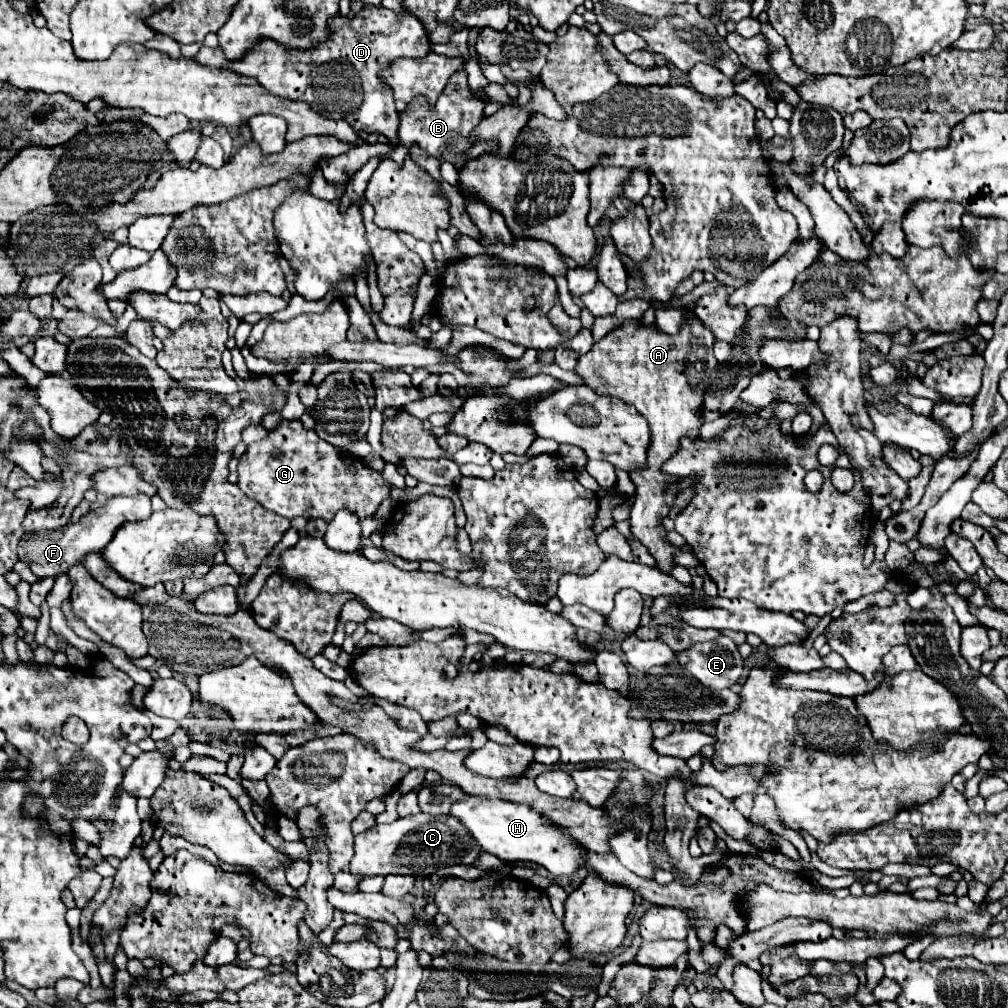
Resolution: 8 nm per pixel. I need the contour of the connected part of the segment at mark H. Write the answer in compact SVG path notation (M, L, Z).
M465 796L461 802L455 802L451 806L449 816L457 818L485 852L501 858L507 864L535 862L547 868L553 878L571 876L573 872L585 866L587 850L581 848L573 838L565 836L561 830L553 828L545 818L541 818L527 806L497 798Z

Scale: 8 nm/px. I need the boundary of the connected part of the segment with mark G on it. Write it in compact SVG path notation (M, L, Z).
M283 420L261 442L249 444L239 458L239 488L263 508L285 518L325 518L327 522L339 508L349 508L359 518L373 516L389 496L391 484L351 452L331 446L313 430L305 430L301 420Z

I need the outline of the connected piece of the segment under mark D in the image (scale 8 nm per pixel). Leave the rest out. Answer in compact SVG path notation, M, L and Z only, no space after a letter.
M365 6L363 18L333 16L327 22L329 36L325 42L309 48L289 48L273 38L259 38L255 46L239 60L227 60L221 48L203 46L195 56L201 66L217 70L235 70L241 76L255 78L271 94L289 100L303 100L321 116L347 120L365 132L383 134L397 146L399 112L395 110L393 92L379 80L379 74L397 58L425 58L431 52L425 28L413 14L397 14L383 6Z

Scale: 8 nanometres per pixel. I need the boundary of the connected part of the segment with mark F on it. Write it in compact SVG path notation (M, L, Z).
M147 494L109 498L109 504L93 506L93 510L89 514L85 514L77 524L69 524L61 530L35 532L35 534L23 536L19 560L27 562L31 572L37 578L57 578L59 574L65 574L73 564L77 564L87 554L101 552L109 544L109 540L113 538L113 534L115 534L117 526L121 526L121 522L149 518L149 514L151 514L151 500Z

